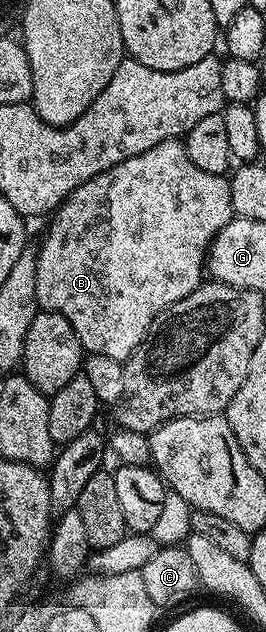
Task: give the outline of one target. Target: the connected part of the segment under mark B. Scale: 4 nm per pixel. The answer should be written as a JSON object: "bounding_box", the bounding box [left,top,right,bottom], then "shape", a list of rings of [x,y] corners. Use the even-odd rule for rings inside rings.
{"bounding_box":[36,138,234,363],"shape":[[[177,138],[164,140],[160,144],[156,144],[156,148],[148,148],[148,152],[140,152],[140,156],[125,158],[123,162],[116,164],[108,172],[90,178],[80,188],[72,191],[70,197],[54,211],[49,219],[51,222],[50,227],[46,230],[46,239],[43,240],[42,247],[37,247],[36,250],[38,255],[36,264],[38,305],[41,309],[51,310],[66,317],[68,324],[72,324],[86,354],[112,356],[112,360],[125,363],[134,349],[144,340],[152,320],[156,320],[156,316],[160,316],[160,312],[164,312],[172,304],[184,300],[184,296],[188,296],[195,288],[202,285],[210,246],[220,230],[234,217],[229,177],[204,172],[204,168],[196,168],[196,164],[192,164],[192,160],[188,156],[185,141]]]}

